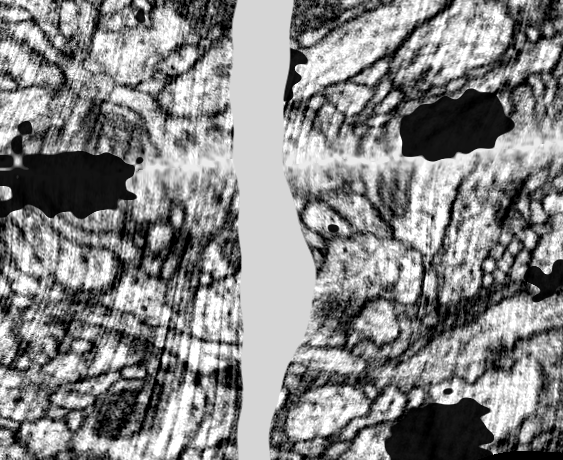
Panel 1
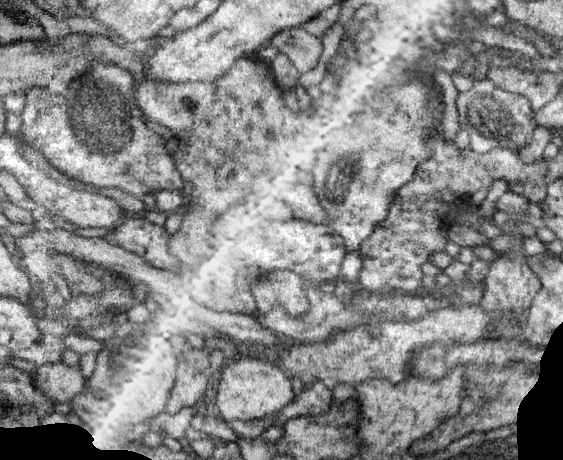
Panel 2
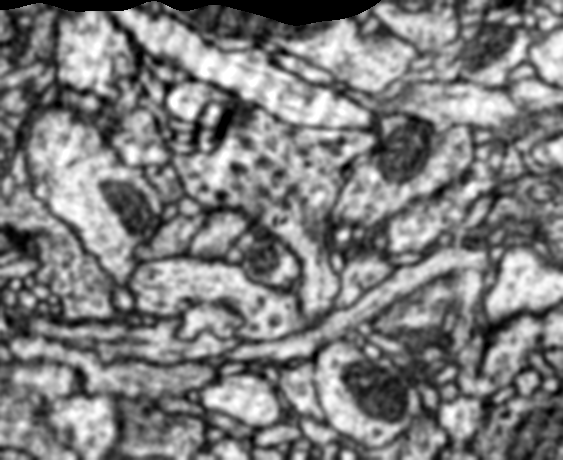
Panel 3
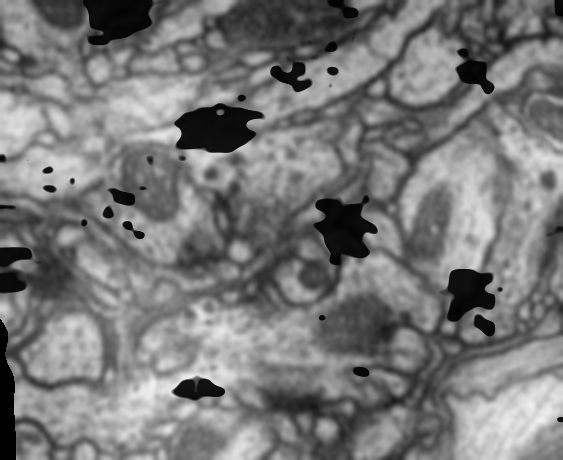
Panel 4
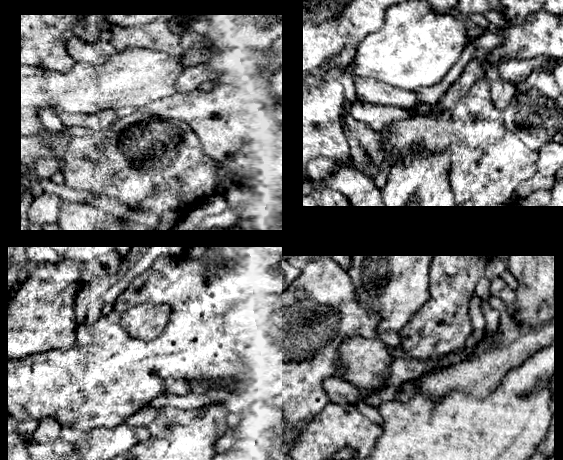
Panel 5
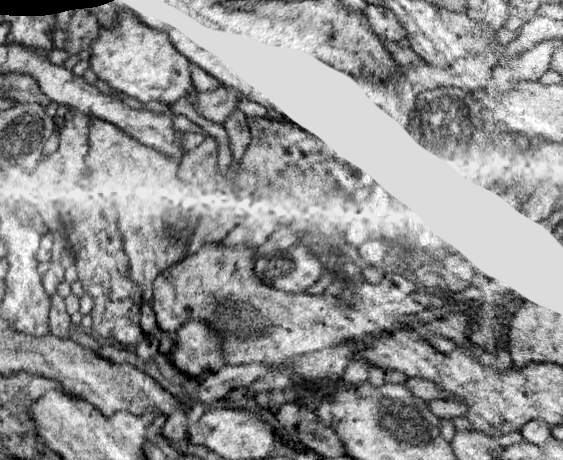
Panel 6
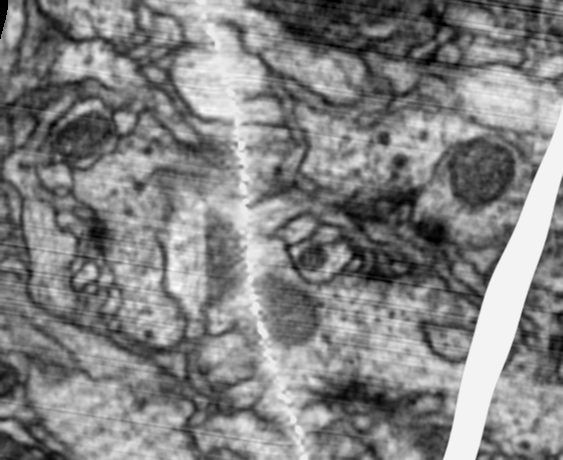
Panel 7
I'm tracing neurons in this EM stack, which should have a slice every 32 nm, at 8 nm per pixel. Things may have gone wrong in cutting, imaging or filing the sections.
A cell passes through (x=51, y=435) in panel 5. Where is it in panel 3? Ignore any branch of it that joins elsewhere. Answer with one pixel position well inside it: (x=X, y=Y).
(x=527, y=383)

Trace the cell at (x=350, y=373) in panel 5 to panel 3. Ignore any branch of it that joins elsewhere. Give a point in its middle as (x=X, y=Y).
(x=209, y=316)

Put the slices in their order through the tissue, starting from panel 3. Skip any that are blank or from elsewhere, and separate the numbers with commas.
3, 2, 1, 6, 4, 7, 5

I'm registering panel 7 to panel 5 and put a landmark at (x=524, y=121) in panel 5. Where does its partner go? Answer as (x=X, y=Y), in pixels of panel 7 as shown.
(x=96, y=144)

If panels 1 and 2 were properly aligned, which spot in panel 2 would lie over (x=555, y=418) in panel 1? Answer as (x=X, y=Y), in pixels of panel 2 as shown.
(x=478, y=423)

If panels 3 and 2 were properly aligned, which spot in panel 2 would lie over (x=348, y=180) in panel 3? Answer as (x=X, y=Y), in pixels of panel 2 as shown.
(x=166, y=152)

